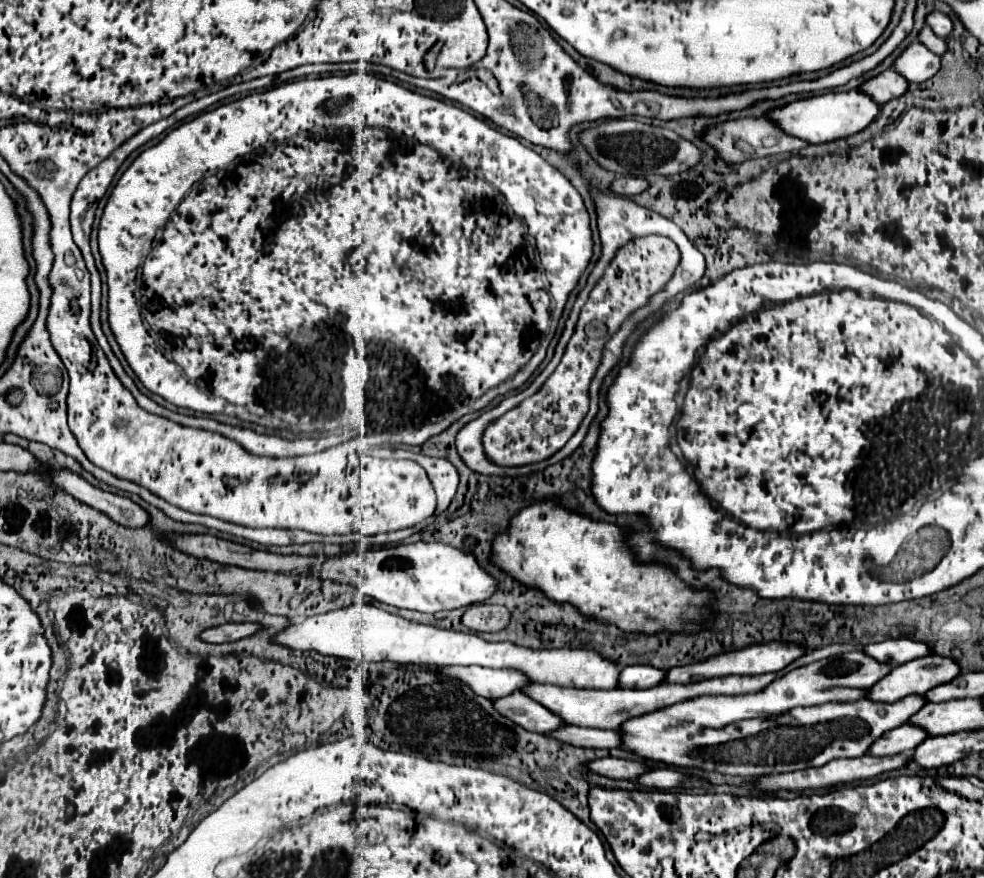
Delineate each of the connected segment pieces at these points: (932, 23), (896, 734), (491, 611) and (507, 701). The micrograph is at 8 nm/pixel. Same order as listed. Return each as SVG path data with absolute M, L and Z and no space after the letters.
M933 11L925 17L925 23L933 29L933 33L937 33L937 37L947 37L953 29L953 23L951 19L945 15L945 13L939 13L939 11Z
M901 725L897 729L891 729L883 737L879 737L867 749L867 755L885 757L885 755L911 753L917 747L917 743L921 743L923 739L925 739L925 733L921 733L921 729L913 729L913 725Z
M475 603L467 607L461 623L471 631L501 631L505 623L509 623L509 611L501 605Z
M519 691L493 699L491 703L499 715L507 717L509 721L513 721L515 725L519 725L527 731L547 733L551 729L565 725L561 719L557 719L557 715L549 713L543 705L539 705L537 701L533 701L527 695L521 695Z

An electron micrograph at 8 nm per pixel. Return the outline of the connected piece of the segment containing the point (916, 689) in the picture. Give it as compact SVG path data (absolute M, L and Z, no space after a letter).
M927 655L893 667L877 685L867 689L867 699L893 703L907 695L923 695L935 685L951 681L961 673L959 665L941 655Z

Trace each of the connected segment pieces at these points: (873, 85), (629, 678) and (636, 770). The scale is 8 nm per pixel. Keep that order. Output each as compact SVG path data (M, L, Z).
M883 71L877 77L865 81L859 91L869 95L877 105L883 105L887 101L891 101L893 97L901 97L901 93L905 93L907 89L907 81L903 77L897 77L897 73Z
M631 665L621 669L617 687L621 689L647 689L661 683L665 677L665 671L649 667L649 665Z
M613 757L591 761L587 767L593 769L593 773L605 775L609 779L635 779L641 773L649 771L647 765L641 761L625 761L625 759L613 759Z

